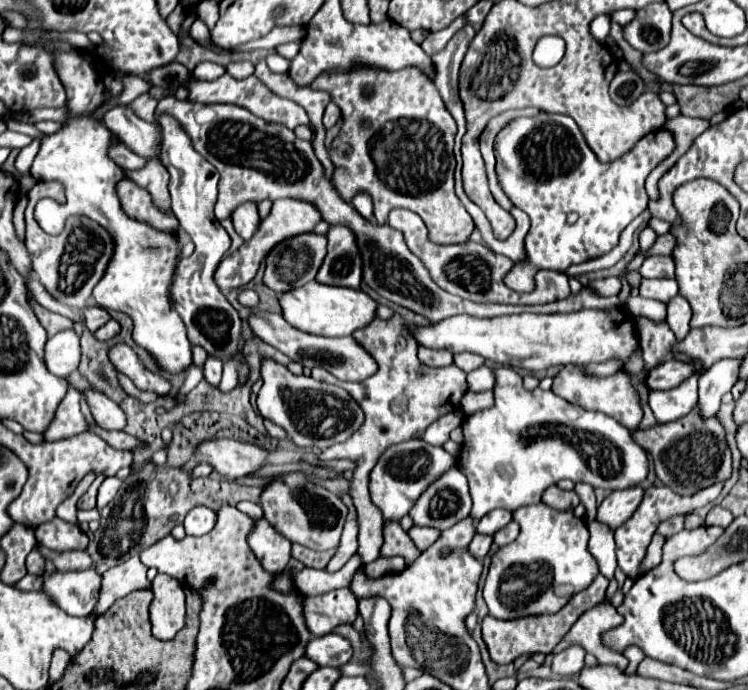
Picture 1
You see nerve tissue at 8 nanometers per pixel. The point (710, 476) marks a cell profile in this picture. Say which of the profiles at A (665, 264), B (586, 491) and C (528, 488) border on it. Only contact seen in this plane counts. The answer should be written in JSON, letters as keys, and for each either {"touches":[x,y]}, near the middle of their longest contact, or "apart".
{"A":"apart","B":"apart","C":{"touches":[639,444]}}

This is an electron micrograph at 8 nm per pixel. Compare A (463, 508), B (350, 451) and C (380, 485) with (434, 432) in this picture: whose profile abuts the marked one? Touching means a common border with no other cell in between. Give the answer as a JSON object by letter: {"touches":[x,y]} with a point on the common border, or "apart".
{"A":"apart","B":{"touches":[437,418]},"C":{"touches":[430,444]}}

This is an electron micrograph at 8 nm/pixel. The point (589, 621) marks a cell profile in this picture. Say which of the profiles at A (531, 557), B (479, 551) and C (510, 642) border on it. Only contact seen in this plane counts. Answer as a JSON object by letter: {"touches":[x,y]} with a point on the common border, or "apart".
{"A":"apart","B":"apart","C":{"touches":[575,623]}}

